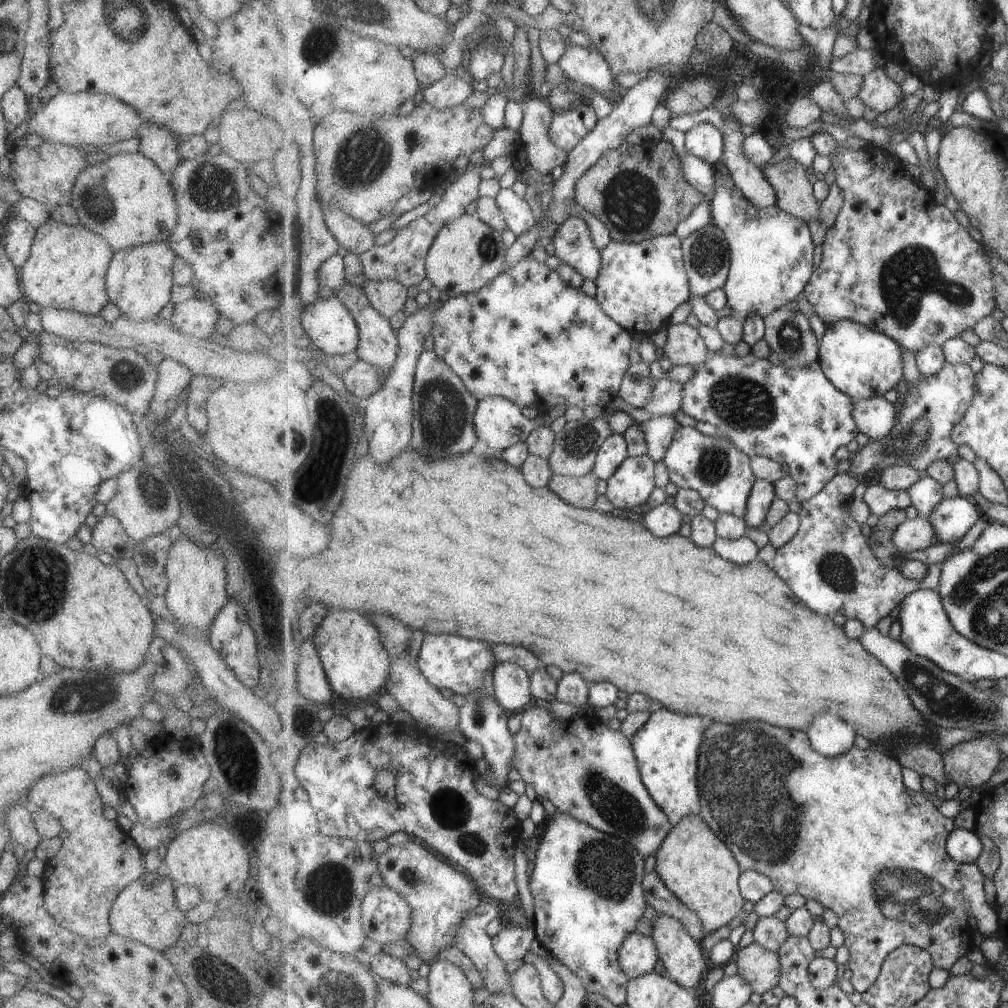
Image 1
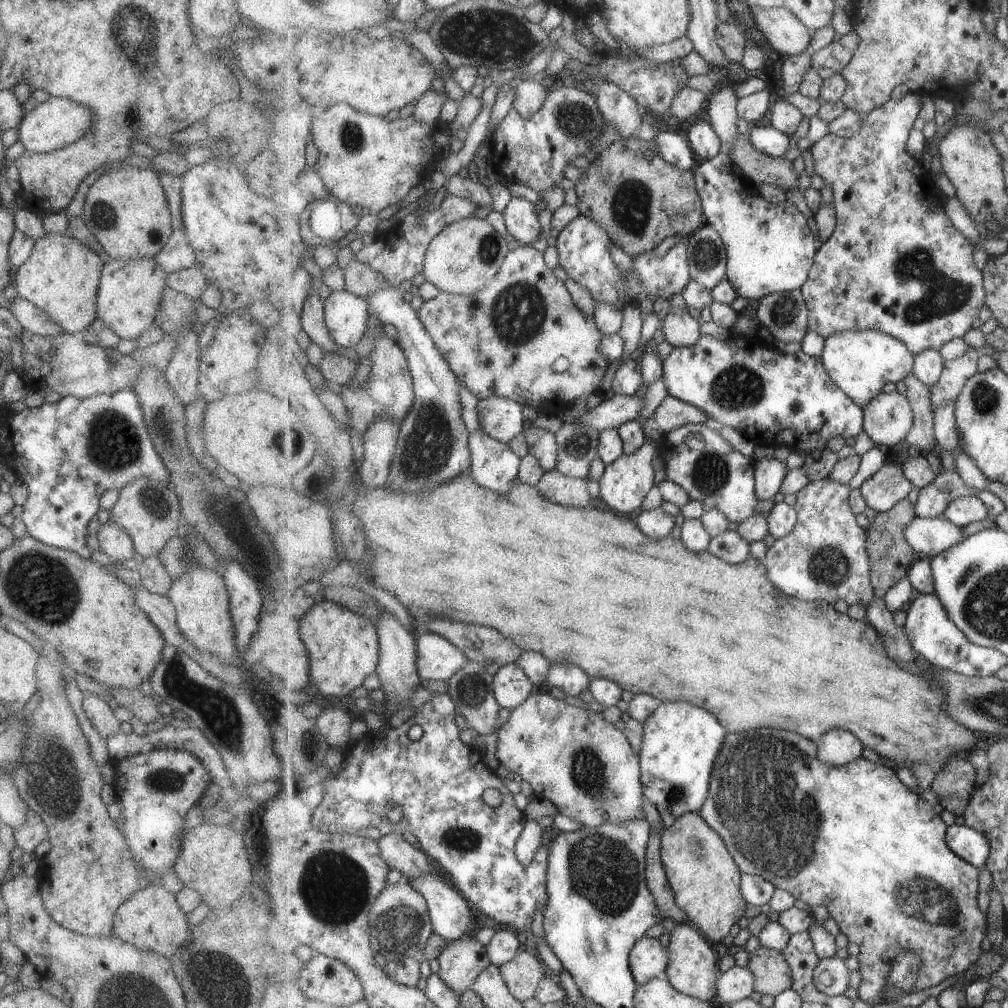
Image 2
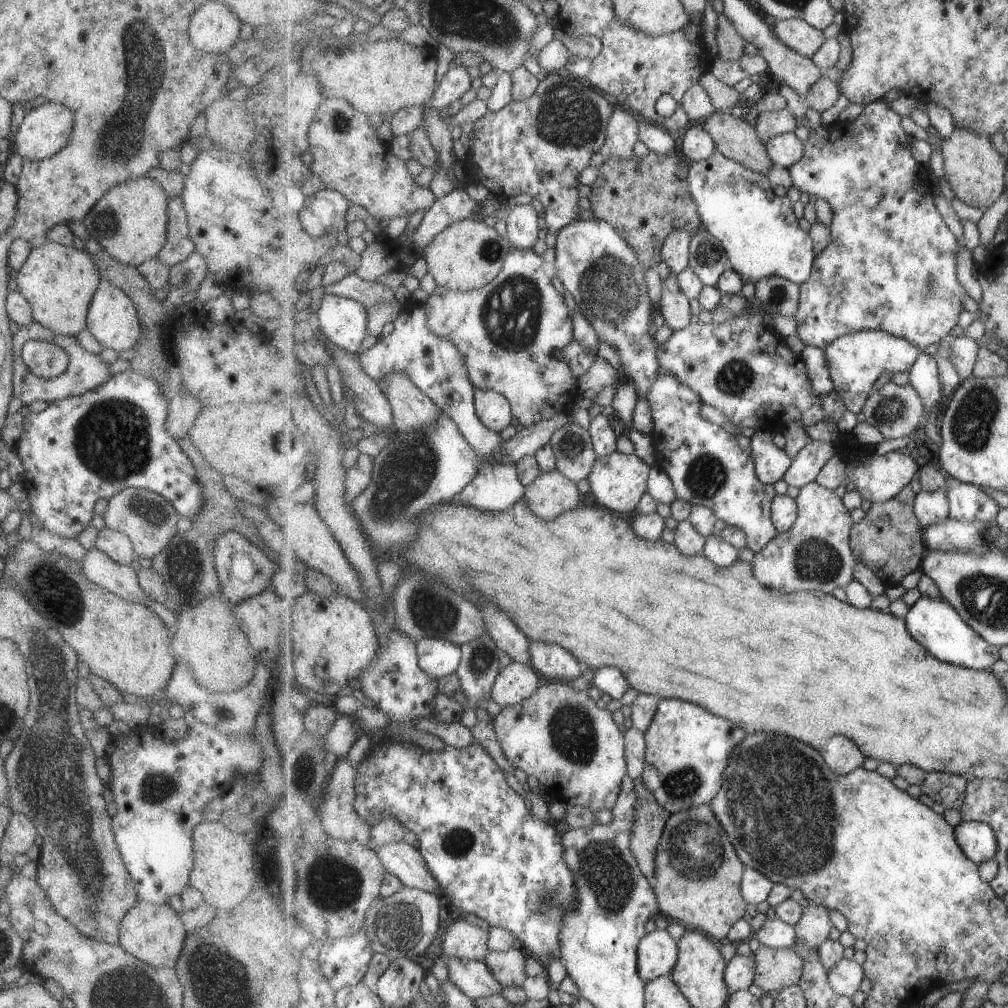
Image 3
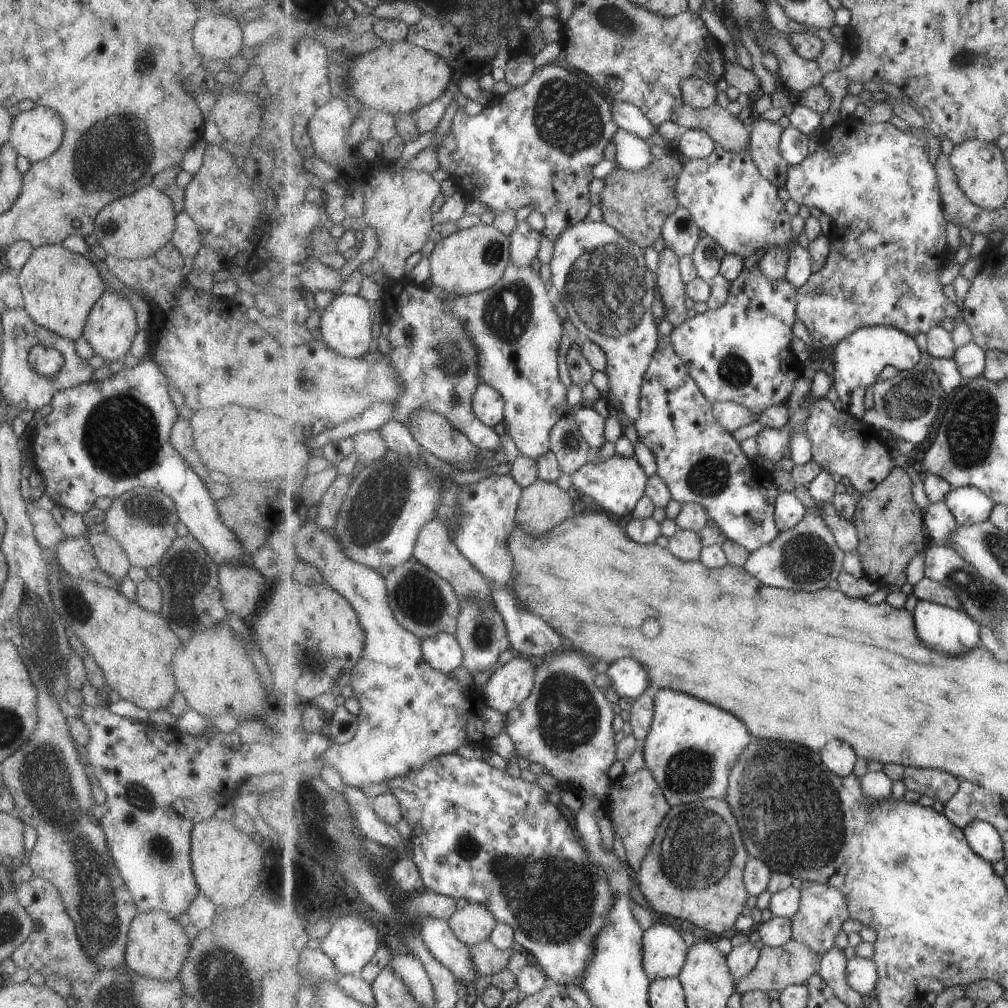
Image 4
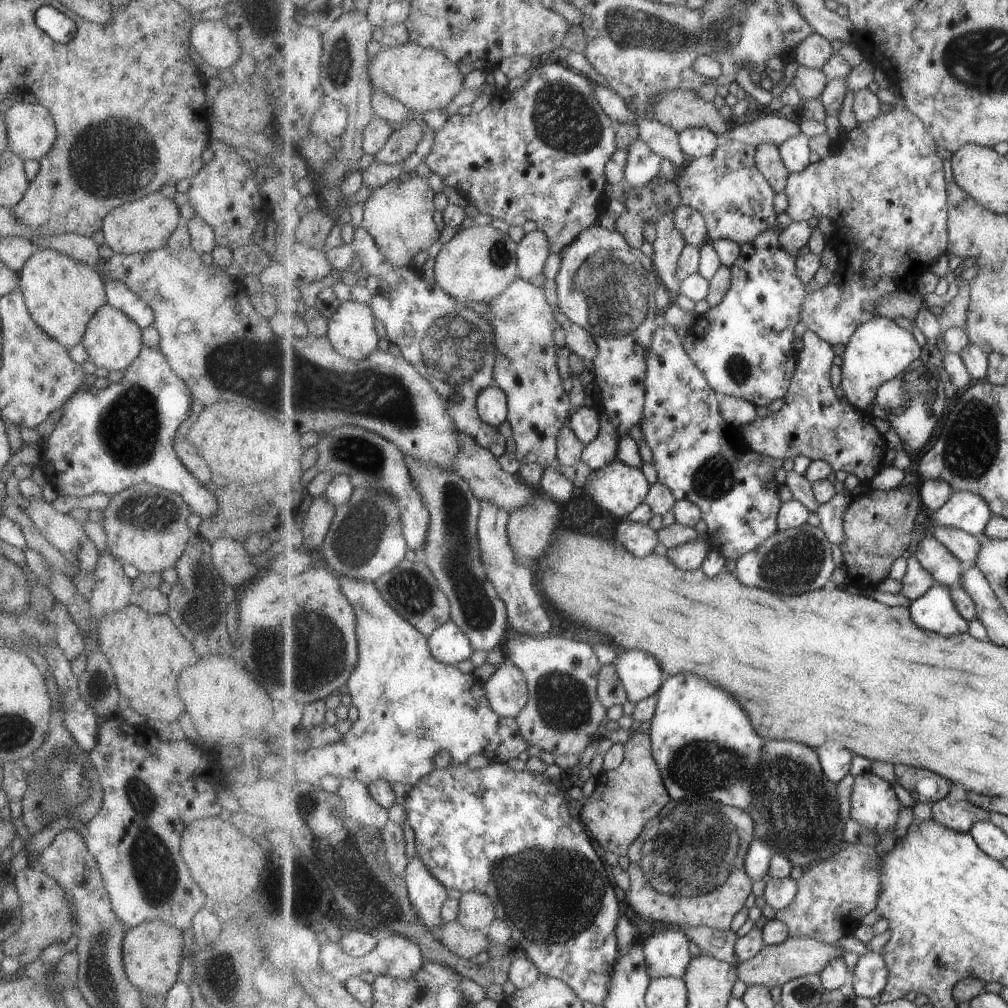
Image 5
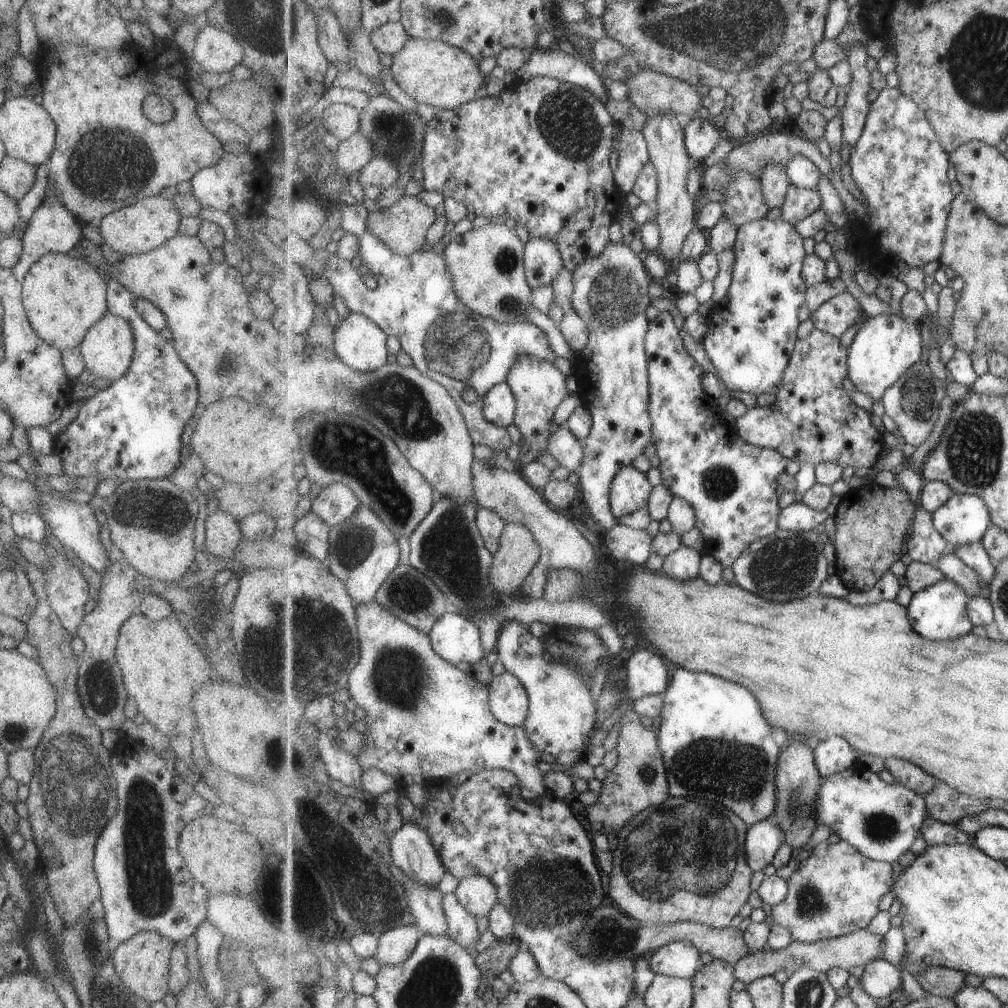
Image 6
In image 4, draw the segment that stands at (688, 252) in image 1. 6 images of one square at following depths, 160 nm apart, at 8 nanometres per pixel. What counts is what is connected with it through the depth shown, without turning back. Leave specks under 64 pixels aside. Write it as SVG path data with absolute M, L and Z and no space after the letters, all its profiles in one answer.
M704 234L691 256L694 258L699 277L711 282L712 278L720 273L722 260L727 256L727 252L715 238Z

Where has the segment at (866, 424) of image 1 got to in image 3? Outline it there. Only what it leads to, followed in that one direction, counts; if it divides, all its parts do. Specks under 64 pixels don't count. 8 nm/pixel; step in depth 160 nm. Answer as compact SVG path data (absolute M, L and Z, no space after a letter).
M890 381L871 394L863 413L866 422L888 439L910 435L925 412L926 404L910 382L900 386Z

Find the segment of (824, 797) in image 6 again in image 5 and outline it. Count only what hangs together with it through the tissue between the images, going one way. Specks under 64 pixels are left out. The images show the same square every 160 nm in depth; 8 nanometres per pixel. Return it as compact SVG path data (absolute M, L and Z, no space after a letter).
M871 771L864 772L855 778L850 802L850 817L873 830L878 830L879 836L890 826L894 828L902 806L891 783Z

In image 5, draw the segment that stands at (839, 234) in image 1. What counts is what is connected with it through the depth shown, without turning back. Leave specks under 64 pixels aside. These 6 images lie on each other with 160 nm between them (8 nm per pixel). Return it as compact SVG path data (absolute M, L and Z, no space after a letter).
M898 101L888 114L858 123L852 128L843 140L843 146L834 155L820 157L819 161L811 163L803 172L790 174L784 193L788 200L785 212L791 220L799 222L813 216L826 216L832 221L837 220L837 211L841 211L841 218L847 220L849 228L851 220L857 220L859 228L867 228L869 234L869 254L845 254L845 248L839 248L841 260L837 261L833 278L821 290L808 292L802 308L802 320L806 326L833 346L850 343L859 326L877 316L876 300L879 296L891 297L893 293L909 290L917 292L916 285L922 284L924 274L931 272L931 264L935 264L939 256L948 252L949 183L945 180L943 158L937 154L938 147L938 142L926 124L903 108L903 101Z

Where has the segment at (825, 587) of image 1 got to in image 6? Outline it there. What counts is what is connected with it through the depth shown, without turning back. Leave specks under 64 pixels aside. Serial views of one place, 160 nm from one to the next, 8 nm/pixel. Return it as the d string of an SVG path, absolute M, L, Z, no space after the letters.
M779 529L775 534L761 538L733 564L733 582L773 602L789 602L819 590L833 573L834 565L825 558L825 544L819 532L791 532Z

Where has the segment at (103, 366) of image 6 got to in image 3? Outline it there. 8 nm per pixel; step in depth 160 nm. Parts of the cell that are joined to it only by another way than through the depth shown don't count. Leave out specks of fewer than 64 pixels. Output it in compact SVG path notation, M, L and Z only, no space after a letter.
M101 278L86 312L86 327L101 346L117 353L135 348L141 332L140 320L131 299L118 286Z

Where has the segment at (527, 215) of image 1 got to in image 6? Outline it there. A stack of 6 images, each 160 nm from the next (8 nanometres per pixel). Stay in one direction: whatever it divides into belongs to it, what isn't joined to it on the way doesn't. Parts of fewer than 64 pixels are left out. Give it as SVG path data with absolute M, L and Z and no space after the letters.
M530 237L526 242L526 274L533 288L550 286L557 273L565 267L565 258L558 245L548 238Z

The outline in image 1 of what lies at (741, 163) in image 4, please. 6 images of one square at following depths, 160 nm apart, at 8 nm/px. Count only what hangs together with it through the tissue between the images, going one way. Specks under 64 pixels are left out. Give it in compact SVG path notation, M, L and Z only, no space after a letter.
M725 168L716 171L715 191L709 197L713 209L713 222L724 230L730 244L732 265L725 283L728 301L727 307L734 316L744 320L750 314L758 314L761 320L782 306L791 304L809 284L814 274L813 256L815 256L814 236L808 222L791 216L777 205L769 208L759 208L736 187L734 178Z

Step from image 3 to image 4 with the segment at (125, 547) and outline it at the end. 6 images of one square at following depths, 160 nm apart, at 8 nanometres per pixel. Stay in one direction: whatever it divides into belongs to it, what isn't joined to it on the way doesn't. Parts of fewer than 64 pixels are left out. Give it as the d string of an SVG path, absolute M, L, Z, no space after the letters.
M90 533L86 538L91 545L100 569L112 576L119 584L129 570L129 561L120 544L105 533Z

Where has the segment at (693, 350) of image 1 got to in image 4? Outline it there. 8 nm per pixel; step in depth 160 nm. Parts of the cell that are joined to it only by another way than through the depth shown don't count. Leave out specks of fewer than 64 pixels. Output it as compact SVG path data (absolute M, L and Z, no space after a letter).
M665 247L660 253L660 267L658 268L657 274L659 275L659 288L662 300L666 308L666 320L677 328L689 319L687 316L687 302L688 292L686 291L686 282L683 280L682 272L680 268L680 256L676 253L674 249L670 247Z

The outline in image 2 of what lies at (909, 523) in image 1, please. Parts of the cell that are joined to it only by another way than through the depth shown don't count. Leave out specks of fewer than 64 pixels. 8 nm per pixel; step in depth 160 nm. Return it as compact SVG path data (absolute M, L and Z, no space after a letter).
M916 516L906 528L909 544L920 557L934 558L965 540L960 526L941 517Z

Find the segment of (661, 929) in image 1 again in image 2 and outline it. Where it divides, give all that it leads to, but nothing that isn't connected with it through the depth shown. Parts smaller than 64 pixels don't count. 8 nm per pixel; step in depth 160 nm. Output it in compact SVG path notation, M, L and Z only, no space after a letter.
M679 923L671 931L668 952L670 963L667 965L665 974L670 983L682 993L694 996L699 1000L715 1001L718 994L719 963L721 952L715 949L705 936L701 936L695 928L687 924Z

